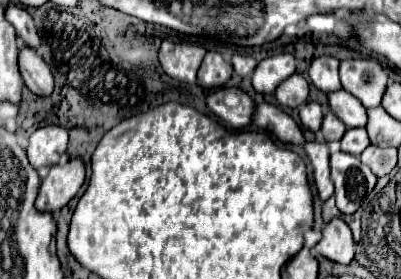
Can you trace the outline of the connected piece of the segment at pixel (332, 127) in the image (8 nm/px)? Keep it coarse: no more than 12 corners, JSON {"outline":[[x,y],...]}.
{"outline":[[331,111],[321,125],[325,141],[339,141],[347,127]]}

